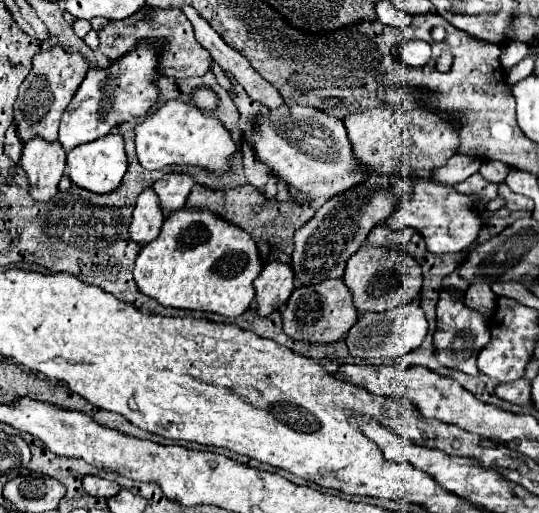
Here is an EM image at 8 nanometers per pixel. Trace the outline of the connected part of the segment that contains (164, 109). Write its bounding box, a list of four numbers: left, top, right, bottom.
[136,100,236,174]

